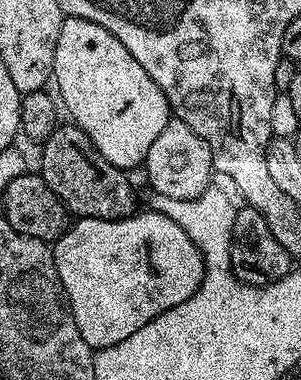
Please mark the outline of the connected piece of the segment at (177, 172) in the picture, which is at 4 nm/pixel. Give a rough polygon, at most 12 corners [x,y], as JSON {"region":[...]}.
{"region":[[172,120],[148,148],[150,190],[192,200],[211,189],[208,144]]}

